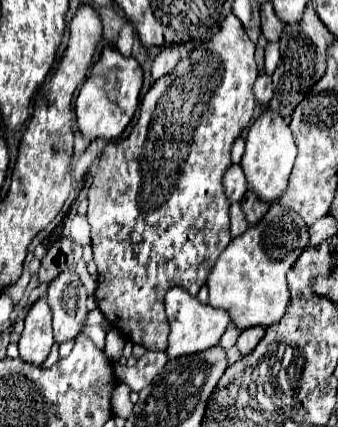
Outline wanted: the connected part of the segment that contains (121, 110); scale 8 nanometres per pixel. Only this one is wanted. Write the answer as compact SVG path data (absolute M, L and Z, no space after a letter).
M104 47L100 59L92 65L90 77L84 81L76 103L76 125L86 139L114 139L120 137L130 119L134 117L134 111L138 107L138 95L142 87L142 69L134 57L124 57L120 51L112 47Z

